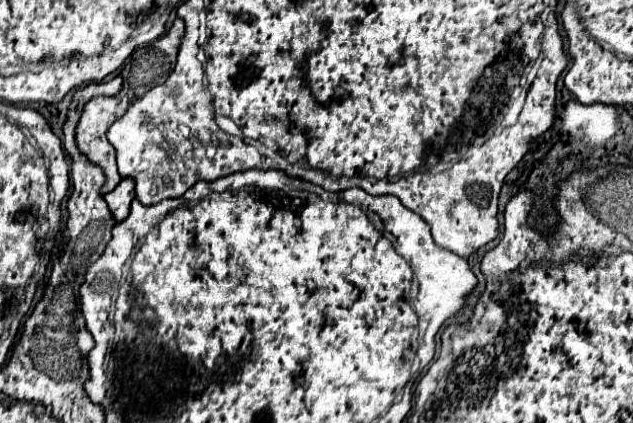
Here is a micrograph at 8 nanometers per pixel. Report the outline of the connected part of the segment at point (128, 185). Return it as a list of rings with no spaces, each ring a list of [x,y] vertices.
[[[132,179],[120,181],[120,185],[112,193],[108,193],[104,197],[112,217],[116,217],[116,223],[120,223],[120,221],[124,221],[128,217],[132,199],[134,199],[134,181]]]

